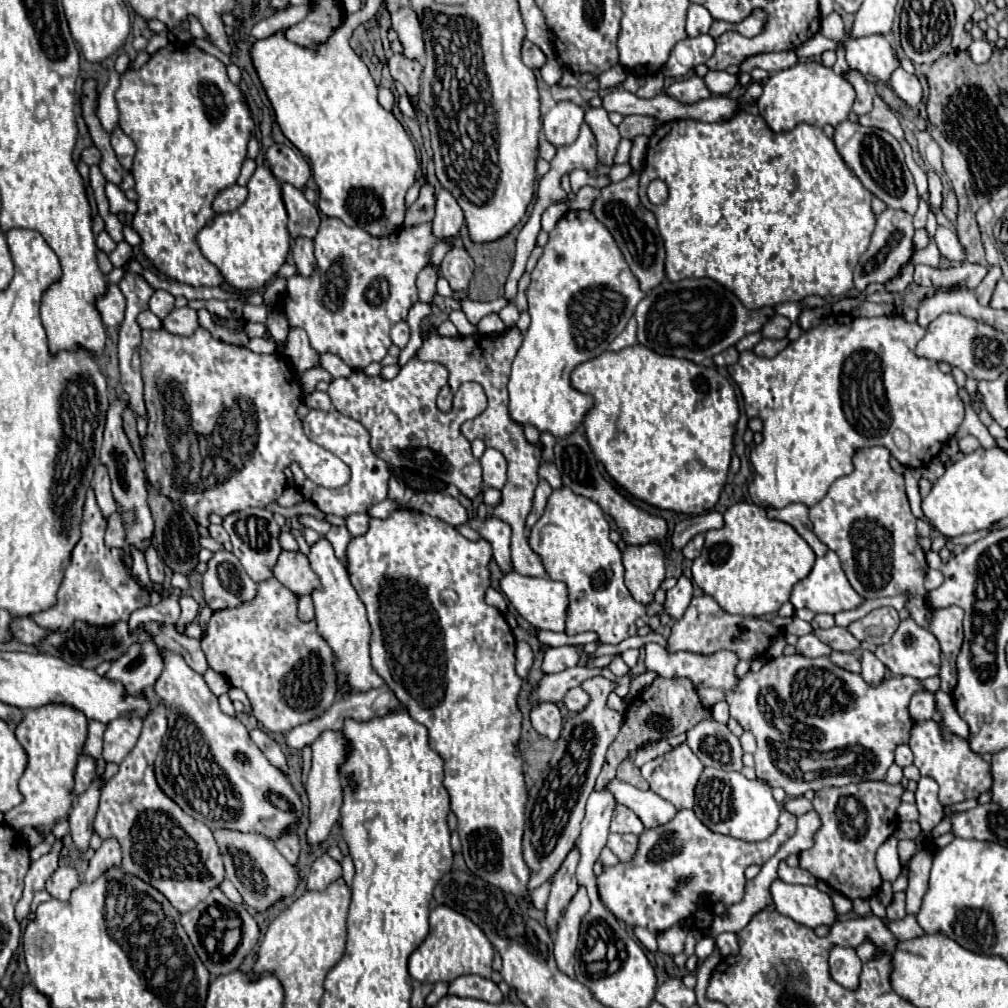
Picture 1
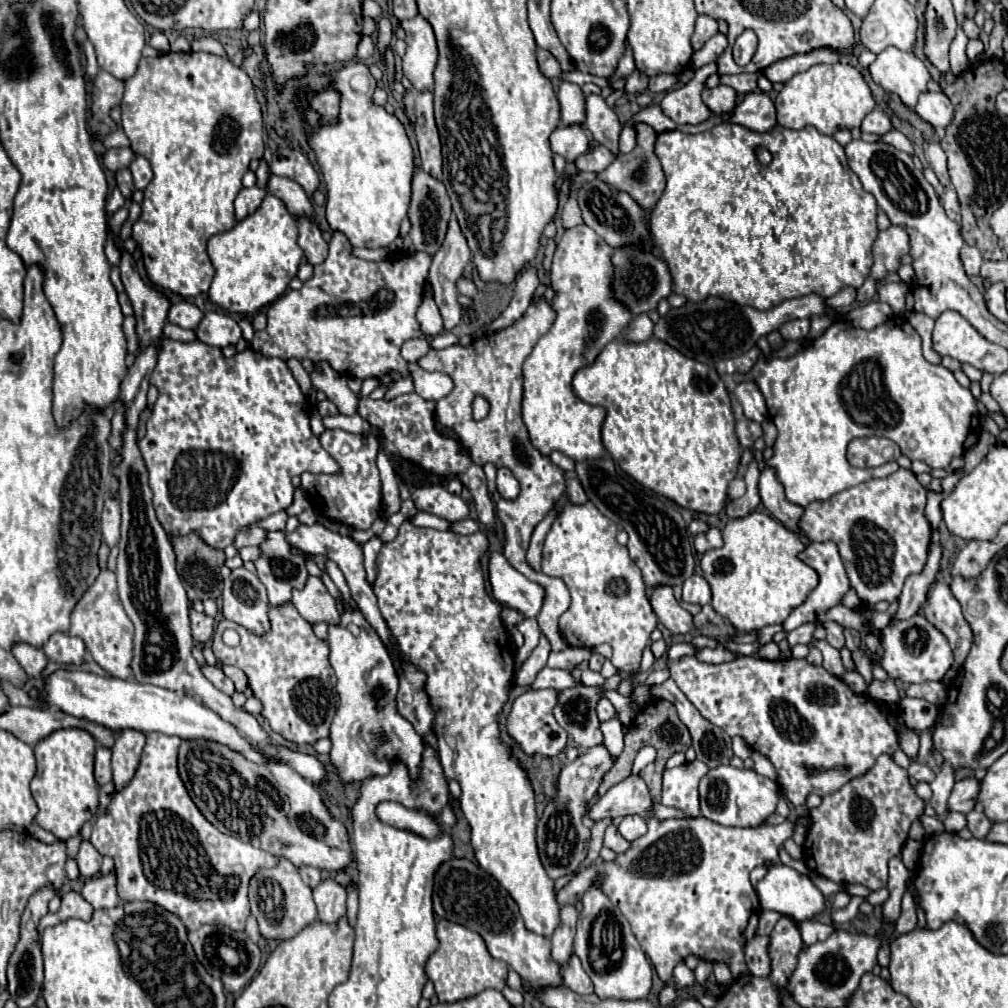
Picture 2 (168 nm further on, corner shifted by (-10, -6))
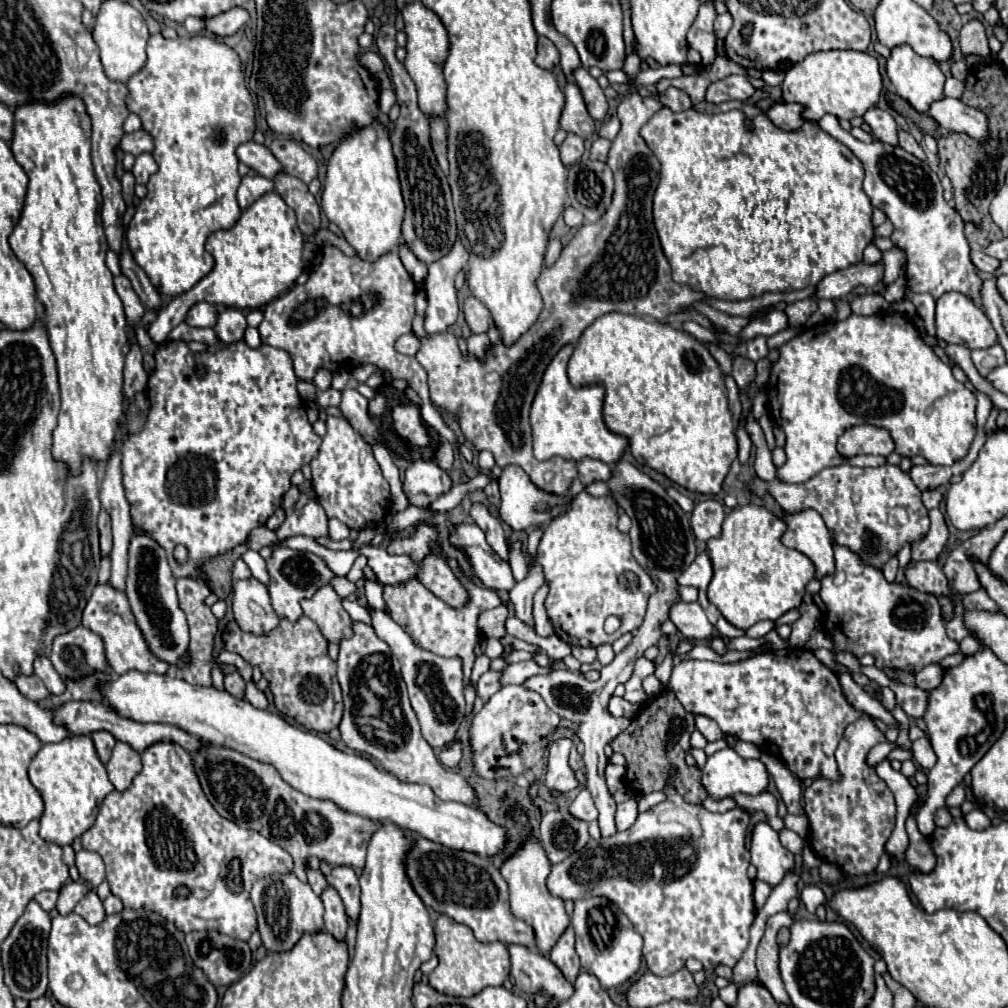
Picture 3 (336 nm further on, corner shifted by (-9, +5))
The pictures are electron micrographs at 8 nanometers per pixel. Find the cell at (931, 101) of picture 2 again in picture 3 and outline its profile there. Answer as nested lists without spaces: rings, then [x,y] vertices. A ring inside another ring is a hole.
[[[945,96],[941,100],[935,100],[929,108],[929,116],[947,130],[967,132],[977,140],[985,140],[987,136],[987,118],[983,112],[963,104],[959,98]]]

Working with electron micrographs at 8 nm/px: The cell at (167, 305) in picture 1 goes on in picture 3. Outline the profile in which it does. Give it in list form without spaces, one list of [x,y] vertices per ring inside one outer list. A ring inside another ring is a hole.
[[[197,302],[189,308],[187,316],[185,316],[185,322],[189,326],[197,326],[197,328],[207,328],[207,326],[215,326],[215,316],[217,316],[217,310],[213,304],[209,302]]]

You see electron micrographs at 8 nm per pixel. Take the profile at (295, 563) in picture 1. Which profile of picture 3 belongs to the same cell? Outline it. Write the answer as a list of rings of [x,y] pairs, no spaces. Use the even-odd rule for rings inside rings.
[[[321,586],[311,598],[301,600],[303,614],[309,616],[329,642],[339,642],[343,636],[351,636],[351,618],[341,606],[341,598],[333,586]]]

